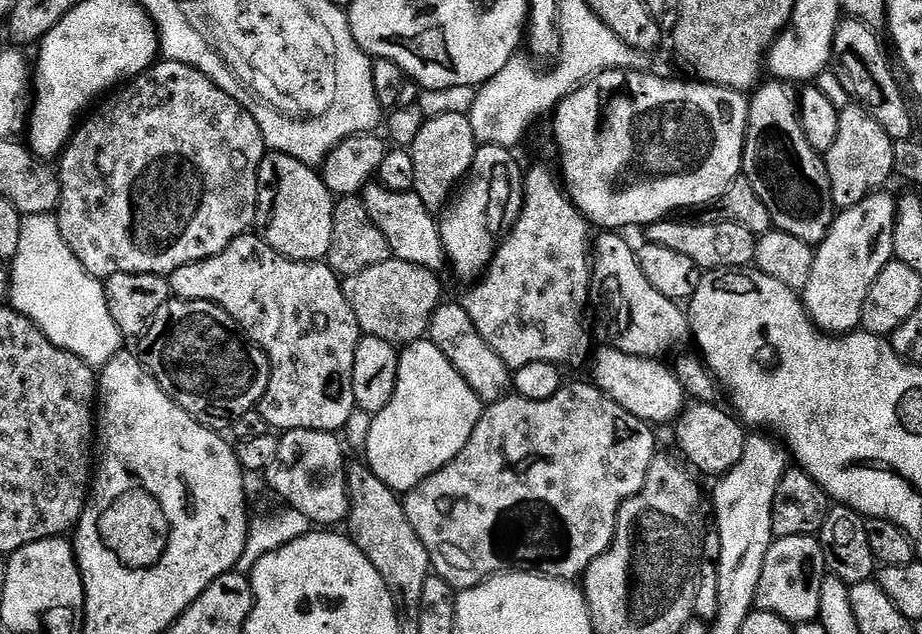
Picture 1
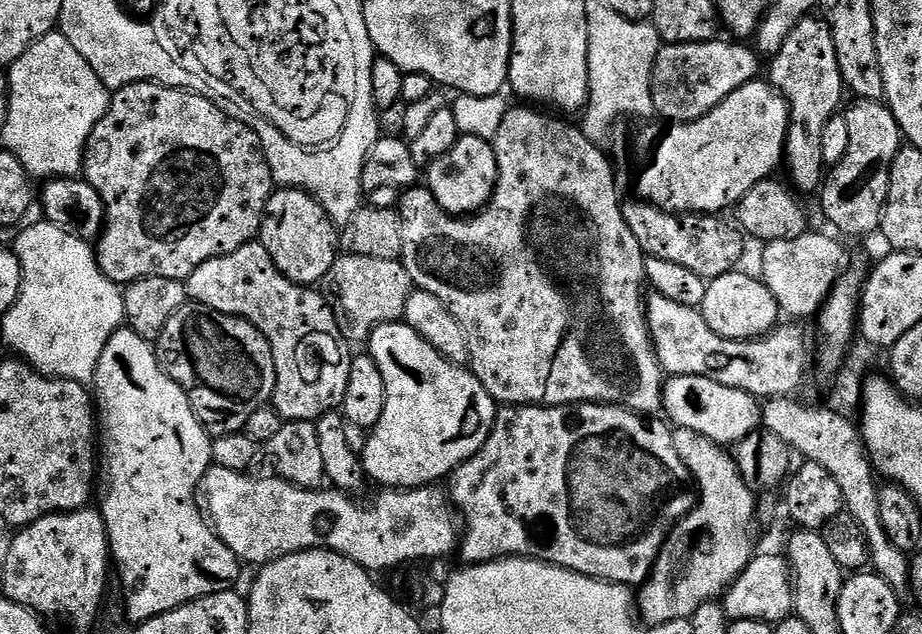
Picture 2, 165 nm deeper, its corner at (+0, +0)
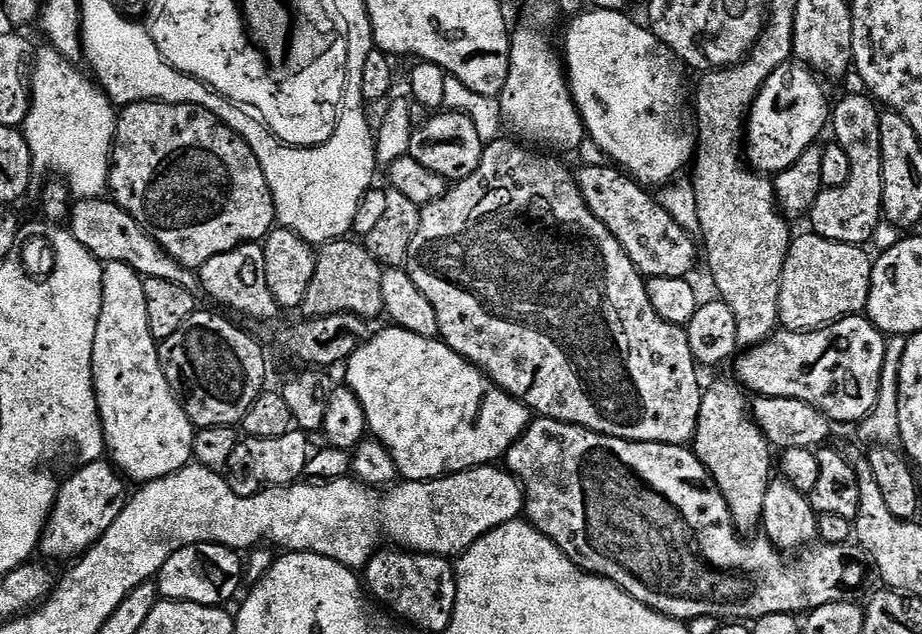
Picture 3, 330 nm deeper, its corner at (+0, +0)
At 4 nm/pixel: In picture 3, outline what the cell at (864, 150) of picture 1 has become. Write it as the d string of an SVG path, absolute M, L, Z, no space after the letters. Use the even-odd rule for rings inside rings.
M844 96L840 101L835 101L830 112L830 132L833 132L835 143L846 150L850 157L850 182L841 188L824 188L818 194L810 213L812 220L811 231L815 235L842 242L843 244L867 245L871 241L876 228L882 223L884 211L884 191L882 190L882 134L880 133L880 113L875 99L864 96Z

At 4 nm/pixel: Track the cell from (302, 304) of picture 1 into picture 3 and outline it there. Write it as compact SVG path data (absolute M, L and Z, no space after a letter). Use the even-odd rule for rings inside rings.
M259 243L243 244L226 254L210 258L210 262L198 269L198 275L204 294L240 316L249 316L252 320L272 320L278 313L276 299L274 294L270 294L270 286L266 282L264 250Z

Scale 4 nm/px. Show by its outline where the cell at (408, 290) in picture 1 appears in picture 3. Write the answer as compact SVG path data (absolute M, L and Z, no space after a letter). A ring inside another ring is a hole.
M352 238L331 240L317 251L314 278L302 305L305 317L333 316L349 312L355 316L373 318L384 311L382 302L382 274L384 268L373 258L363 243ZM353 240L353 241L352 241Z

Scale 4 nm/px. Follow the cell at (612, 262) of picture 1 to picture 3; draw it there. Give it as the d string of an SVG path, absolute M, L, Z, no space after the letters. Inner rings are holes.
M864 314L847 316L827 328L816 328L813 332L777 330L761 344L753 344L735 357L734 376L749 393L756 392L752 394L757 397L777 396L801 400L823 412L829 421L837 425L855 425L864 421L876 409L887 345L885 333L879 332Z

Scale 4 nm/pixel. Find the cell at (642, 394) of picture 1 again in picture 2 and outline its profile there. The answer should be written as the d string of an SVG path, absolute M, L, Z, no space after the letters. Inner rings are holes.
M674 376L665 379L664 394L662 397L662 408L666 413L667 419L671 421L676 428L685 428L694 430L706 438L710 438L714 443L721 446L734 446L742 438L746 438L751 432L757 431L761 427L761 401L757 397L743 392L730 386L722 386L710 378L701 376Z

